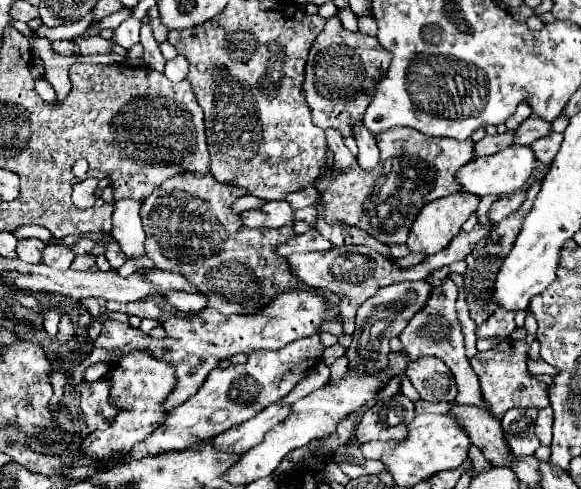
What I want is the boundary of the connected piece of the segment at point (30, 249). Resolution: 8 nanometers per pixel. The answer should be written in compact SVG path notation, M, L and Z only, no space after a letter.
M28 238L28 240L20 240L16 252L18 252L18 258L20 258L20 260L30 262L30 264L38 264L44 248L46 248L46 244L44 244L42 240Z

